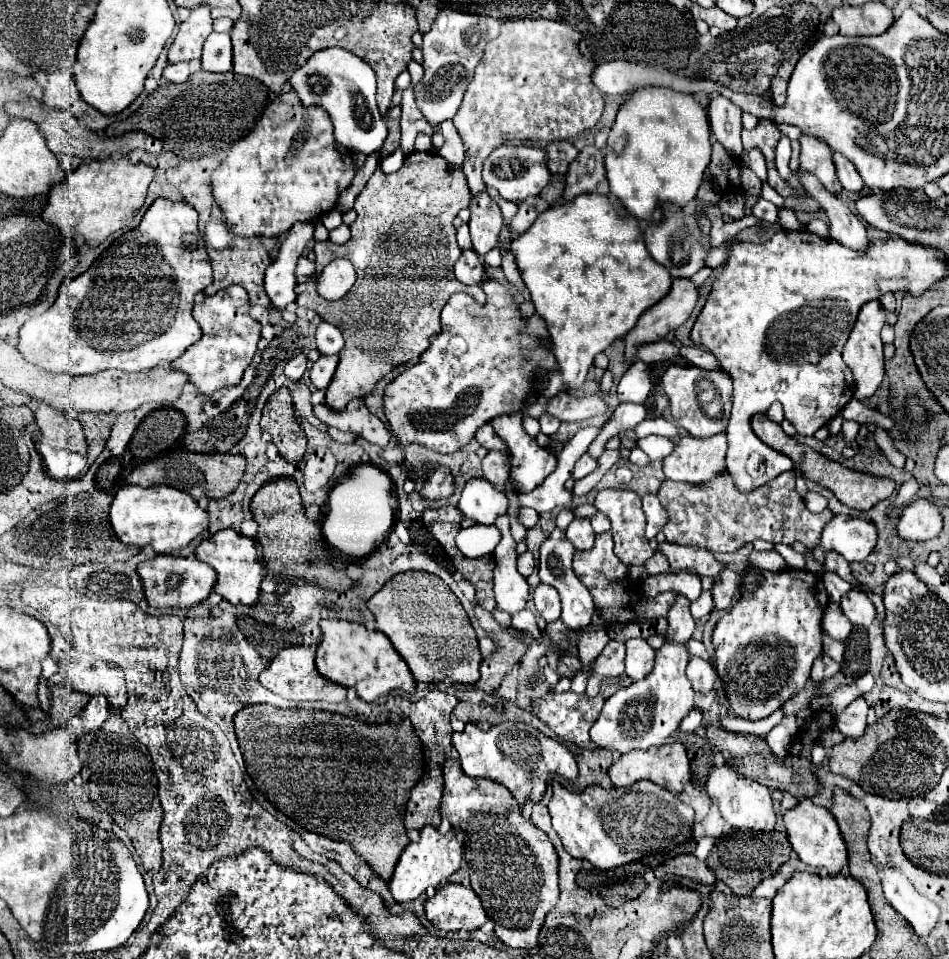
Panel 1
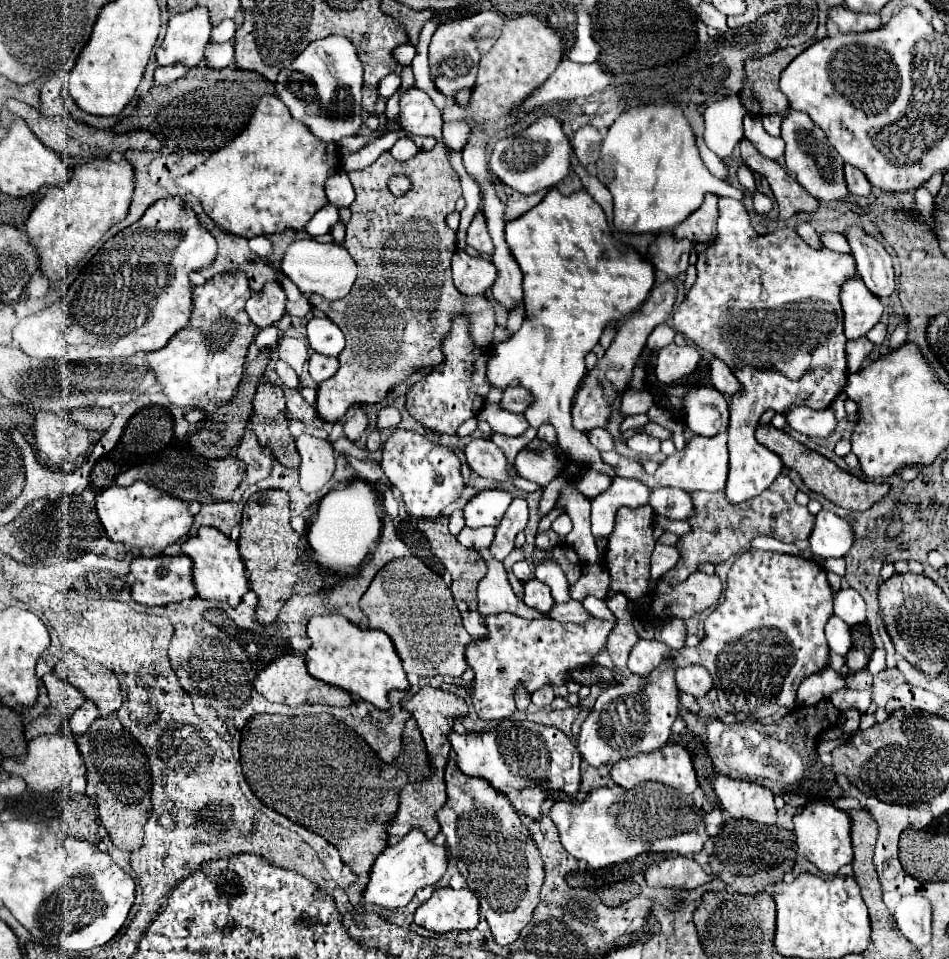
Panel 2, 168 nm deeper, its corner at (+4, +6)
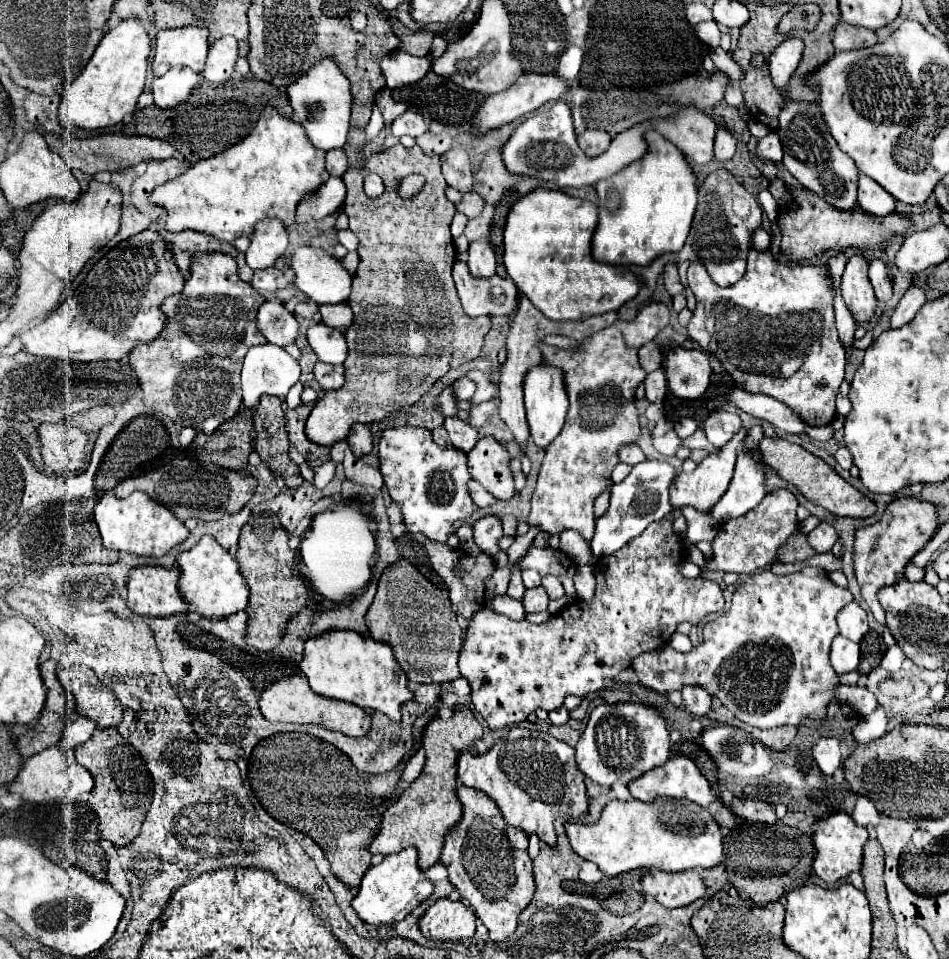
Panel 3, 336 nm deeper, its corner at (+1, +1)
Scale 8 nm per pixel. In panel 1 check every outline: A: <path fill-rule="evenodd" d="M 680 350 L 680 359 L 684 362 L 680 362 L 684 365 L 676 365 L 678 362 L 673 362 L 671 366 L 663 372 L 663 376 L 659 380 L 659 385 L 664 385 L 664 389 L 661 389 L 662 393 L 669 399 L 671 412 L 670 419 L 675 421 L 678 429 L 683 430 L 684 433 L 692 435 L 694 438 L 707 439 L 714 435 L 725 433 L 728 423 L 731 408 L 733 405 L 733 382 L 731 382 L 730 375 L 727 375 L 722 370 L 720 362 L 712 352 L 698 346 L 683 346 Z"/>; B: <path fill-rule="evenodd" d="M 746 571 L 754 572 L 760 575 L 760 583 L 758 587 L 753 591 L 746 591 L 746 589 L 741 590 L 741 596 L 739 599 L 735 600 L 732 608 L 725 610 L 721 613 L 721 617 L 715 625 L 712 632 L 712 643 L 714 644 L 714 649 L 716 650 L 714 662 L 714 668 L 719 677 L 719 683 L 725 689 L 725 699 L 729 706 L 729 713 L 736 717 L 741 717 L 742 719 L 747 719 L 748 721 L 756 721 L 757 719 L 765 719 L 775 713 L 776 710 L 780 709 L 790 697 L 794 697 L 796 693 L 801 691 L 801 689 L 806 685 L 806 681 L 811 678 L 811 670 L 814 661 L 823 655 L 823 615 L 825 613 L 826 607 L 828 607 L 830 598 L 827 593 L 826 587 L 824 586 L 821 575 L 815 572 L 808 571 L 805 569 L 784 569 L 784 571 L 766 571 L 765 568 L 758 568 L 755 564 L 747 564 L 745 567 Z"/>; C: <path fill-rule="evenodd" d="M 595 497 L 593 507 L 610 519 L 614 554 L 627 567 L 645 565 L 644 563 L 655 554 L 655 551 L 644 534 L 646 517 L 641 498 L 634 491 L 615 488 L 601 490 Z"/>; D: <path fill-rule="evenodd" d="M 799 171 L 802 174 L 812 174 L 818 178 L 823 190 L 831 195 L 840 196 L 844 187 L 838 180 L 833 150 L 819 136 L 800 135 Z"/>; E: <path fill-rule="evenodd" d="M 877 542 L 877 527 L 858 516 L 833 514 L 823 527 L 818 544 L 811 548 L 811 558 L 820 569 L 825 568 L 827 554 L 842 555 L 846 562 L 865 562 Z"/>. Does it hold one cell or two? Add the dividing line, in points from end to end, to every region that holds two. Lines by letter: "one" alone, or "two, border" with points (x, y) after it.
A: two, border (684, 362), (707, 370), (721, 370)
B: one
C: one
D: one
E: one

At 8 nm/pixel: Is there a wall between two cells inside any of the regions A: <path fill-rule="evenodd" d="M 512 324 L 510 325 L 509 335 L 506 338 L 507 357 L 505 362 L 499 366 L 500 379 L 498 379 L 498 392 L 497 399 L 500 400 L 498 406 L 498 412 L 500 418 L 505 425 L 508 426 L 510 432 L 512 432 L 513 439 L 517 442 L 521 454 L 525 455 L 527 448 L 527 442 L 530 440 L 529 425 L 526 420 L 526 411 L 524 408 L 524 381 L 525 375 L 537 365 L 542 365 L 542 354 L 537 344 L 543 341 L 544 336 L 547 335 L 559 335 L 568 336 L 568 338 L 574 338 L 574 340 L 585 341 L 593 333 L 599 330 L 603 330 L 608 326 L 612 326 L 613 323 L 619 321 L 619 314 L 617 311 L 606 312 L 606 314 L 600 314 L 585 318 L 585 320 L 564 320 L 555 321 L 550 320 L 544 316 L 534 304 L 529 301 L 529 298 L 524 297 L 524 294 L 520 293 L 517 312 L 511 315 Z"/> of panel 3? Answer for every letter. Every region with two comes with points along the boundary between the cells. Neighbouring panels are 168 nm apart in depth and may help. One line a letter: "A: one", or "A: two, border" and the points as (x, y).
A: one

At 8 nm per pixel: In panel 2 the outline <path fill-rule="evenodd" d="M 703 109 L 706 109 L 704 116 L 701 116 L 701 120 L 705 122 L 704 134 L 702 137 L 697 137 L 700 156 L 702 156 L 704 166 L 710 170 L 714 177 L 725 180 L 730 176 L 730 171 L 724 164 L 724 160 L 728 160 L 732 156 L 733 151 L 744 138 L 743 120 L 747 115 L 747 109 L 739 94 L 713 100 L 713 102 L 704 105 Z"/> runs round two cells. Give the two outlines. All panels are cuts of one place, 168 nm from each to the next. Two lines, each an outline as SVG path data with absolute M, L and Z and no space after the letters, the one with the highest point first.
M739 94L724 96L704 105L704 142L722 160L728 160L744 138L743 120L746 106Z
M703 136L697 137L697 145L700 156L702 156L702 162L704 162L704 166L710 170L710 173L720 180L728 179L730 171L728 170L727 165L724 164L724 160L722 160L721 157L718 157L716 153L710 151L710 148L707 147L704 142Z

